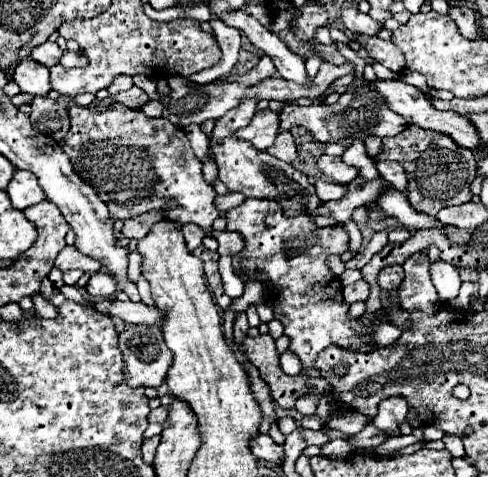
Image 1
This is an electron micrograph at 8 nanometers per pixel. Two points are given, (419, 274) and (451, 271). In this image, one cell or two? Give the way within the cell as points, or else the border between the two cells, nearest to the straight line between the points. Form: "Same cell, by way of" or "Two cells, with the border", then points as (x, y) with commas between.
Two cells, with the border (431, 263), (431, 278), (433, 284), (435, 285), (435, 288), (437, 289), (439, 298), (444, 303)

